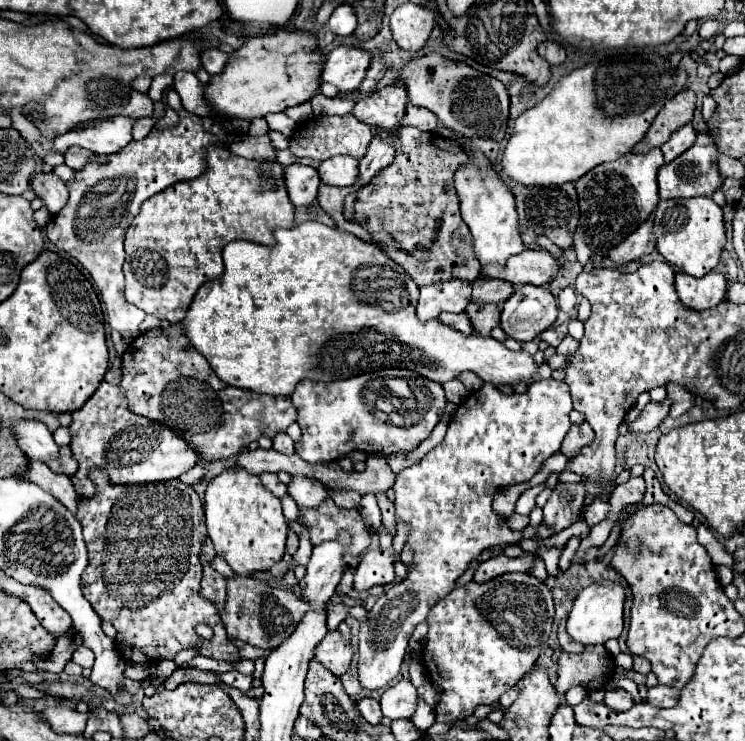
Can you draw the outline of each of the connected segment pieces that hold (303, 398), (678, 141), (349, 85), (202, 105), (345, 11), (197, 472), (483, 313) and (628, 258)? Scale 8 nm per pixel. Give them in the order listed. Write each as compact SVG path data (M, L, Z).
M399 368L335 382L301 380L291 400L299 412L297 422L301 426L301 440L295 444L295 452L313 464L335 462L353 450L365 454L413 452L429 438L447 404L441 384Z
M685 124L685 126L681 126L679 130L675 130L673 136L661 146L661 150L663 150L663 154L665 154L665 162L669 164L669 162L675 160L679 154L683 154L687 148L691 148L693 142L695 142L695 136L697 136L697 132L693 130L691 124Z
M337 46L325 62L323 82L335 84L341 92L357 90L369 70L371 54L363 48Z
M177 72L175 80L173 80L173 88L181 96L181 106L187 112L197 114L201 118L211 116L211 110L209 110L207 102L203 100L205 86L199 82L199 78L193 72Z
M341 4L339 8L335 8L335 12L331 14L327 26L331 28L331 32L335 32L337 36L349 36L355 32L357 28L357 16L353 12L353 8L349 4Z
M197 464L197 466L191 468L189 472L185 472L179 480L185 482L185 484L189 484L189 486L195 486L195 484L199 484L203 478L205 478L205 470L203 470L203 466Z
M469 304L465 310L473 322L473 328L477 334L489 336L495 326L499 326L501 308L499 304Z
M653 214L633 232L629 234L619 246L609 252L609 258L615 264L629 264L643 256L649 256L657 246L657 238L653 234Z

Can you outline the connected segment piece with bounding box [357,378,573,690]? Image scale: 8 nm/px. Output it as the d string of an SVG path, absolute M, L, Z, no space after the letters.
M553 378L531 382L523 394L503 394L493 384L483 384L481 390L469 394L457 408L447 428L445 440L433 448L419 464L405 468L395 480L395 510L397 520L411 524L409 544L415 550L415 566L409 566L409 576L401 584L391 584L391 588L377 598L375 606L367 614L367 620L359 628L359 682L367 690L379 690L387 686L401 670L403 656L407 652L407 642L415 626L427 620L429 598L445 598L453 588L455 580L467 570L469 562L479 556L489 546L505 546L521 540L519 532L499 524L497 514L491 508L493 496L499 488L509 484L519 484L531 480L539 466L555 452L559 452L565 434L571 428L569 412L571 394L565 382Z

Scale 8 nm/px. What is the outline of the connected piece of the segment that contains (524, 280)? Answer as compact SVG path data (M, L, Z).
M523 250L521 254L515 254L507 260L505 266L495 266L495 264L487 264L483 268L483 274L489 278L497 278L497 280L507 280L511 284L547 284L551 282L551 278L559 276L563 270L557 264L557 260L541 250L541 252L531 252L531 250Z

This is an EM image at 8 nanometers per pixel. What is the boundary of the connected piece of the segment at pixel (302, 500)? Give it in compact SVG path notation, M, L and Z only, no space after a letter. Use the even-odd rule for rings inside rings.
M293 476L287 488L289 488L289 494L295 498L295 502L303 508L315 508L315 504L321 504L325 498L329 498L323 484L307 476Z

